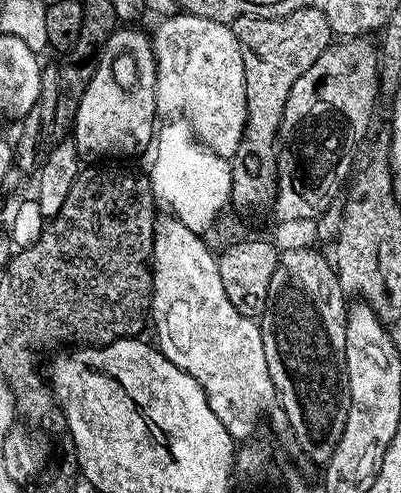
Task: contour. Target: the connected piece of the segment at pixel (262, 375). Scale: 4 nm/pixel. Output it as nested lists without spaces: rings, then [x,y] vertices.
[[[159,216],[154,222],[154,290],[150,292],[150,321],[152,333],[154,329],[158,336],[156,347],[169,361],[176,363],[180,371],[192,375],[192,379],[200,383],[208,405],[216,411],[220,423],[224,423],[231,437],[253,438],[262,412],[276,397],[274,384],[268,375],[268,359],[264,359],[263,326],[255,318],[245,317],[232,307],[232,299],[228,299],[228,291],[224,291],[224,279],[220,279],[218,257],[202,242],[203,238],[184,227],[178,217],[165,216]]]

